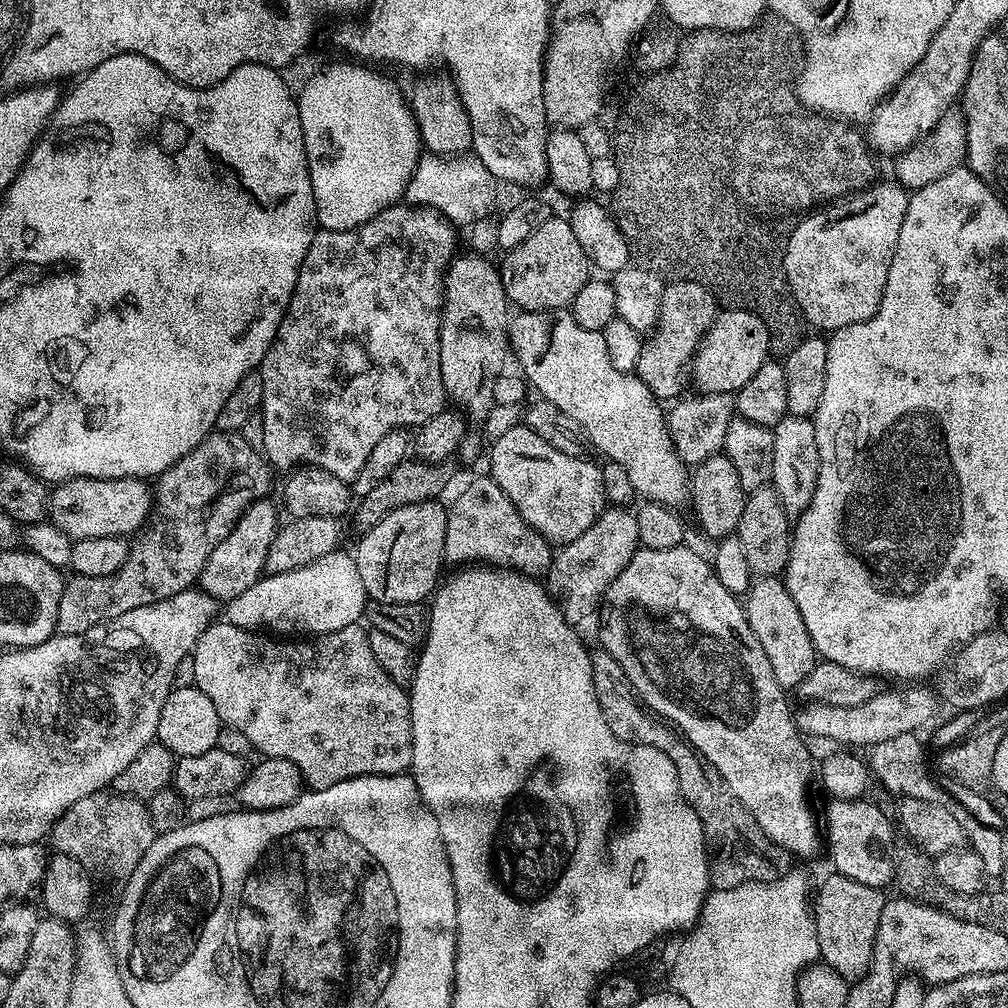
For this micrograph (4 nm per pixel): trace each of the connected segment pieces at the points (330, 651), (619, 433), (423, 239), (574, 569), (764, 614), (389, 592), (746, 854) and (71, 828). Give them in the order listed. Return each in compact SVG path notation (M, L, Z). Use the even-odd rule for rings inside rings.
M213 622L198 638L191 655L194 662L194 686L214 702L214 710L218 710L221 725L242 730L246 738L250 738L253 749L268 758L282 758L286 762L294 762L298 766L303 783L309 789L334 786L338 782L346 782L355 776L398 776L407 773L412 766L412 715L405 685L394 682L382 666L378 666L378 658L370 651L368 632L359 623L342 626L342 630L328 632L315 638L273 638L268 634L251 632L227 622Z
M554 308L550 312L517 311L511 317L508 326L508 342L511 355L516 356L519 371L525 381L537 388L539 395L545 400L554 402L562 414L570 414L582 426L589 445L609 460L618 462L618 466L626 466L626 474L630 474L630 482L634 482L634 490L644 500L657 500L660 504L676 506L680 499L685 499L686 489L690 484L689 469L680 461L672 448L668 434L666 412L661 401L645 386L640 377L622 370L614 370L610 366L610 354L606 354L606 338L603 332L586 330L586 326L578 326L574 322L571 311Z
M397 202L354 230L320 230L312 237L310 250L306 250L306 258L302 258L302 266L298 270L298 282L288 309L280 319L276 336L270 342L258 369L262 378L262 402L258 413L262 418L262 455L273 469L288 470L297 462L303 462L334 474L334 478L350 482L358 470L362 470L362 462L366 462L374 445L381 438L386 438L386 434L390 434L394 428L412 430L425 424L434 414L445 411L446 397L440 369L440 306L444 299L446 267L457 251L456 236L452 231L453 225L438 212Z
M608 506L600 513L594 526L586 530L586 534L555 549L546 577L546 587L549 596L555 600L560 607L560 613L566 617L569 624L579 625L579 620L586 619L591 612L593 615L599 609L610 582L614 582L614 578L618 578L618 574L626 570L626 562L634 558L639 547L641 543L635 511L624 506Z
M761 576L753 579L742 603L750 630L758 638L758 642L762 642L766 658L770 658L770 670L774 670L774 678L778 678L778 682L786 690L799 689L806 674L814 670L818 653L783 579L780 576Z
M435 499L418 502L414 506L402 506L386 514L382 522L363 533L364 537L354 551L354 559L365 593L371 599L420 604L435 593L441 579L440 567L446 564L444 543L448 509L440 503L439 499Z
M603 650L592 652L592 677L594 694L598 698L602 718L606 718L606 726L610 726L610 734L622 742L662 750L662 754L674 762L680 793L702 822L704 844L708 848L708 878L713 889L733 888L743 884L769 884L793 871L792 853L778 846L765 834L762 826L754 822L750 810L746 810L746 806L742 806L742 802L738 802L738 798L726 786L718 770L706 763L704 757L675 727L657 718L641 703L632 689L630 678L626 678L626 670L614 662L612 655Z
M97 794L74 802L52 827L50 841L53 849L67 856L73 856L93 877L109 876L112 880L123 882L142 862L142 854L158 835L157 825L150 822L150 809L143 800L119 794Z

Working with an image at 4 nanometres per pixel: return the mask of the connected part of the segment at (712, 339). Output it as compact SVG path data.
M724 310L705 333L703 341L694 358L694 378L700 382L704 392L727 392L734 394L754 374L758 366L770 359L768 328L753 312L743 310Z

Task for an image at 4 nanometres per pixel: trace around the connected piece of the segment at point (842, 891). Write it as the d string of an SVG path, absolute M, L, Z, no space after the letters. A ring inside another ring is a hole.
M831 874L814 892L814 915L818 930L820 960L832 968L842 979L855 982L861 980L872 965L876 935L884 909L885 893L874 886L854 882L839 874Z

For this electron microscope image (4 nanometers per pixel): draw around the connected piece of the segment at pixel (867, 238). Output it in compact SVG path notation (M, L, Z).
M876 182L847 198L841 199L839 202L829 203L824 206L824 216L816 216L816 220L812 220L812 224L803 224L800 227L800 232L793 234L792 248L788 248L788 276L792 276L792 288L796 288L796 296L800 296L800 309L804 319L811 327L812 324L816 327L813 329L824 334L831 334L851 324L866 322L878 310L878 306L882 302L882 294L886 290L886 274L890 274L890 262L894 262L894 254L898 246L898 233L902 231L902 218L906 218L906 206L909 197L909 193L899 183L891 183L879 184Z

